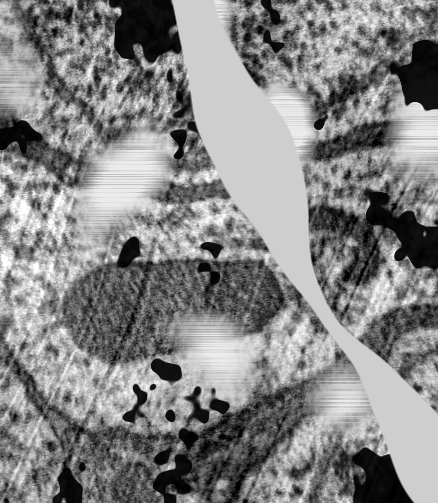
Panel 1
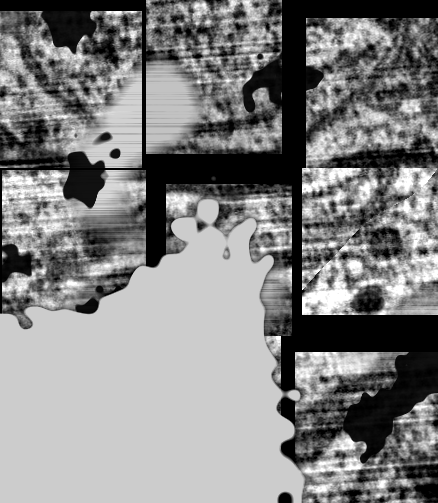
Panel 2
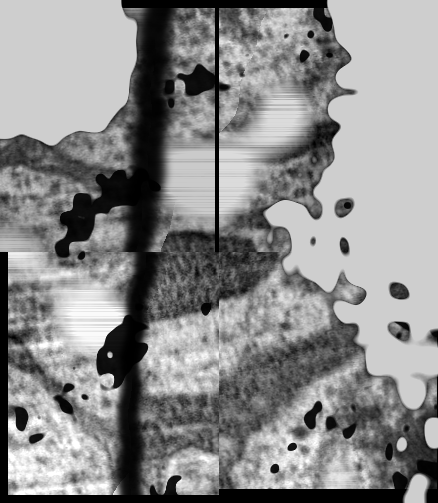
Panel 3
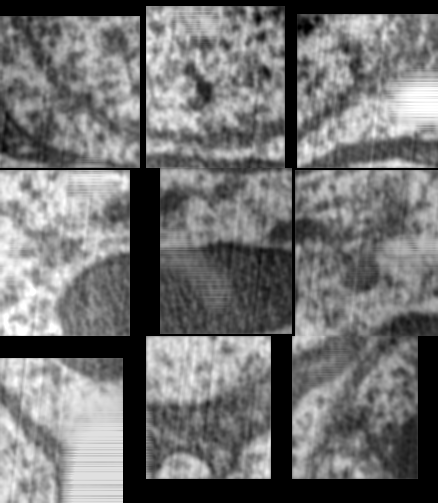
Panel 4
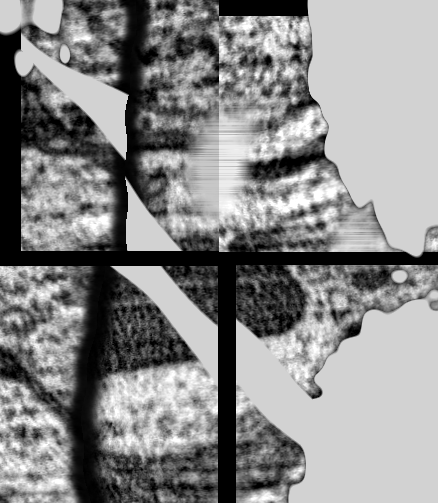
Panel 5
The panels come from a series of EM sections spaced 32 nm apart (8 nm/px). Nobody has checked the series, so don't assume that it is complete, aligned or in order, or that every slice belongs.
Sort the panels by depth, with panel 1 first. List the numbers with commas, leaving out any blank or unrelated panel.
1, 3, 4, 5, 2

